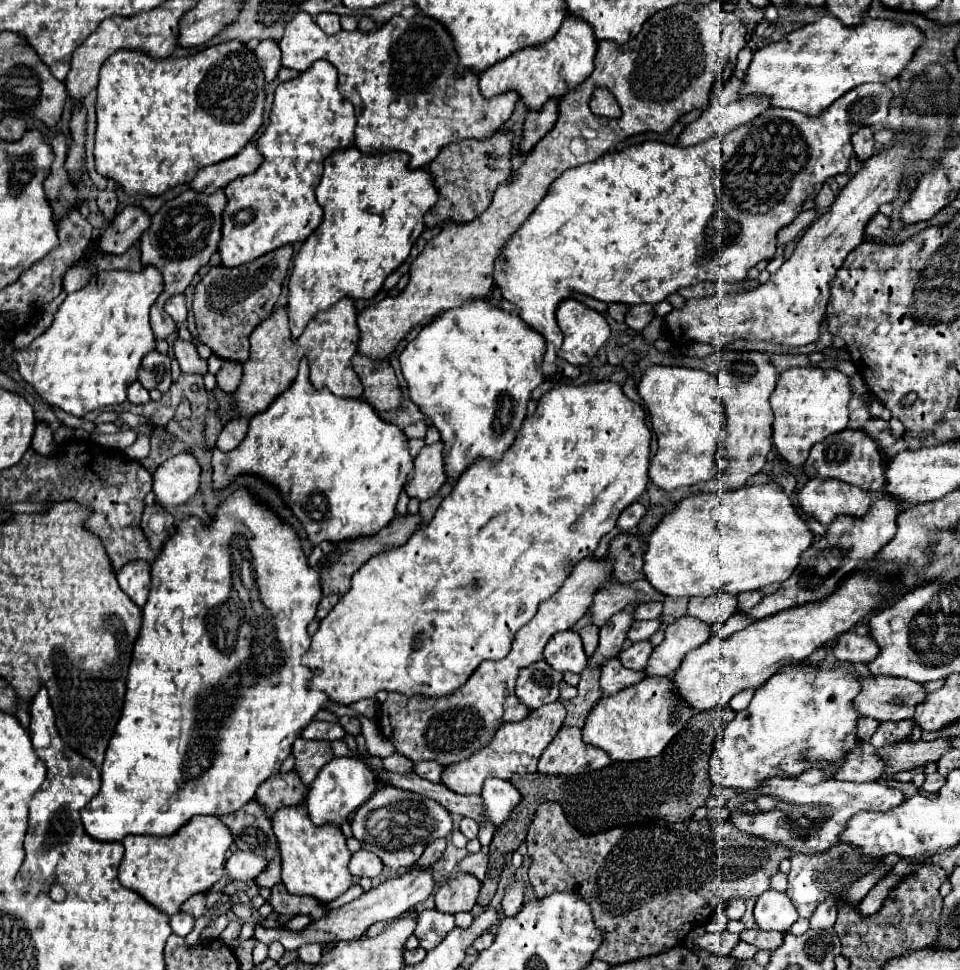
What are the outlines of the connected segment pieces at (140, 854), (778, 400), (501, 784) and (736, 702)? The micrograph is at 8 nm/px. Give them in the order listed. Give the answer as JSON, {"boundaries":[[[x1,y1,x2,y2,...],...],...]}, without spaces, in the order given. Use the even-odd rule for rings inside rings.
{"boundaries":[[[192,817,180,833,170,837,128,835,122,841,126,853,118,869,118,881,144,897,150,905,168,917,180,913,184,901,196,893,206,893,224,875,226,851,232,845,232,833,218,817]],[[792,367,778,377,776,389,770,397,774,413,774,447,782,459,800,467,808,459,812,445,824,441,828,435,838,433,848,427,848,401,852,391,848,387,848,377,838,369,820,369,820,367]],[[494,777,484,781,480,797,484,801,484,815,492,821,496,829,504,825,504,821,508,821,514,807,522,801,520,791,510,781]],[[752,689,740,691,736,697,732,697,730,707,732,707,734,711,742,711,742,709,746,709,746,707,748,707,748,703,750,703,750,699,752,699,752,695,754,695,754,691,752,691]]]}

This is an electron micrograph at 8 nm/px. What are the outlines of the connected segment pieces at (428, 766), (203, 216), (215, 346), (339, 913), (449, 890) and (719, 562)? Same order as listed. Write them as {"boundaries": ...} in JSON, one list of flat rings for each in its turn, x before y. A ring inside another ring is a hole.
{"boundaries":[[[424,761,424,763,414,763,414,773,432,781,432,783,438,783,440,781,440,773,442,773,442,767,436,763,436,761]],[[220,189,214,195,202,195,196,191,184,191,176,199,162,205,162,209,152,217,150,227,140,237,140,253,142,253,142,265,152,265,156,269,164,269,164,291,152,305,152,329,158,339,168,339,176,333,176,323,164,313,164,303,176,295,182,293,192,277,198,273,200,267,204,267,212,253,218,249,218,241,222,237,222,209,226,207,226,195,224,189]],[[284,245,236,269,228,269,222,265,212,267,196,285,192,303,198,341,202,345,208,345,220,359,236,363,248,361,248,337,256,329,256,325,260,325,260,321,264,321,274,311,282,291,282,283,288,277,292,255,292,245]],[[410,869,406,875,390,879,380,883,378,887,370,889,370,893,360,895,356,901,346,903,340,909,332,909,328,911,324,917,314,919,304,931,290,931,290,929,268,929,258,925,254,931,254,939,270,945,272,941,280,941,284,945,286,951,298,949,306,943,332,943,332,941,352,941,352,939,360,939,370,925,380,923,380,921,390,921,400,917,400,913,404,913,406,909,414,909,418,903,422,903,424,899,428,899,428,895,434,889,434,881,432,875,428,873,428,869]],[[460,873,458,877,440,885,434,895,436,911,456,915,460,911,470,911,476,905,476,897,480,891,480,883,476,877,468,873]],[[774,482,746,485,728,493,704,493,682,499,676,511,666,515,650,533,642,573,656,591,670,597,708,597,714,593,738,595,742,591,760,591,770,583,784,583,794,573,808,545,812,545,812,533,780,485]]]}

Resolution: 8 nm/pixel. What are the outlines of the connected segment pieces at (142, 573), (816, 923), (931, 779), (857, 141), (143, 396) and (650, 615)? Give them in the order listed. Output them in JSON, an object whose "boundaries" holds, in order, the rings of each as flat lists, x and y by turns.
{"boundaries":[[[136,561,124,565,116,573,120,589,138,605,144,607,148,593,150,593,150,565,146,561]],[[828,897,822,901,816,909,816,913,810,917,810,927,812,929,828,929,836,923,838,917,838,901,834,897]],[[932,773,932,775,926,775,926,781,922,783,922,789,928,791,928,793,938,793,938,789,944,785,944,777,940,773]],[[868,127,856,131,856,135,852,135,852,145,854,145,854,155,860,161,866,161,874,153,874,137,872,137,872,131]],[[136,381,136,383,132,383,132,385,128,387,128,401,140,405,140,403,148,403,150,397,148,397,148,391]],[[642,603,636,607,634,611,634,619,642,621,642,619,656,619,662,613,662,603]]]}

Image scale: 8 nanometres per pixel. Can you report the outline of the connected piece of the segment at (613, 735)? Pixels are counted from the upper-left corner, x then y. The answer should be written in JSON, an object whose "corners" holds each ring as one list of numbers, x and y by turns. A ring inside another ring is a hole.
{"corners":[[644,677,640,683,616,695,600,699,590,711,582,729,582,741,608,753,612,761,638,761,656,757,668,741,690,721,692,709,674,697,668,677]]}

